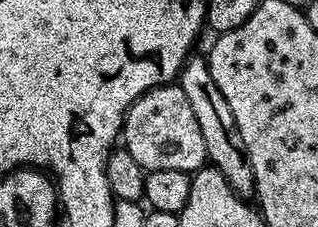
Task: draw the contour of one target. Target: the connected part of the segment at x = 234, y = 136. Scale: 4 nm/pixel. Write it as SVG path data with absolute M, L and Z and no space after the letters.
M191 55L183 64L180 73L180 86L192 111L196 113L196 123L200 126L200 134L204 134L207 161L224 174L224 178L232 186L235 193L243 198L254 196L254 171L250 161L246 159L246 149L242 147L242 139L236 126L236 118L232 118L232 106L228 106L228 98L220 94L220 86L212 78L212 70L205 55Z

